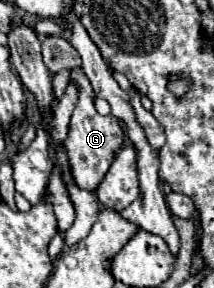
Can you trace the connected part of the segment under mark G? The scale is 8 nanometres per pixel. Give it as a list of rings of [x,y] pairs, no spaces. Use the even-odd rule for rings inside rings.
[[[74,69],[72,71],[72,79],[78,83],[80,87],[80,95],[78,95],[78,103],[74,107],[72,113],[72,121],[70,121],[70,133],[66,137],[66,153],[70,157],[70,167],[72,167],[72,177],[74,183],[80,189],[86,191],[96,191],[96,187],[100,185],[102,177],[106,175],[108,167],[112,165],[122,141],[124,141],[124,133],[120,127],[120,121],[114,115],[106,115],[102,117],[96,109],[94,109],[94,91],[92,85],[88,81],[88,77],[84,75],[82,69]]]

